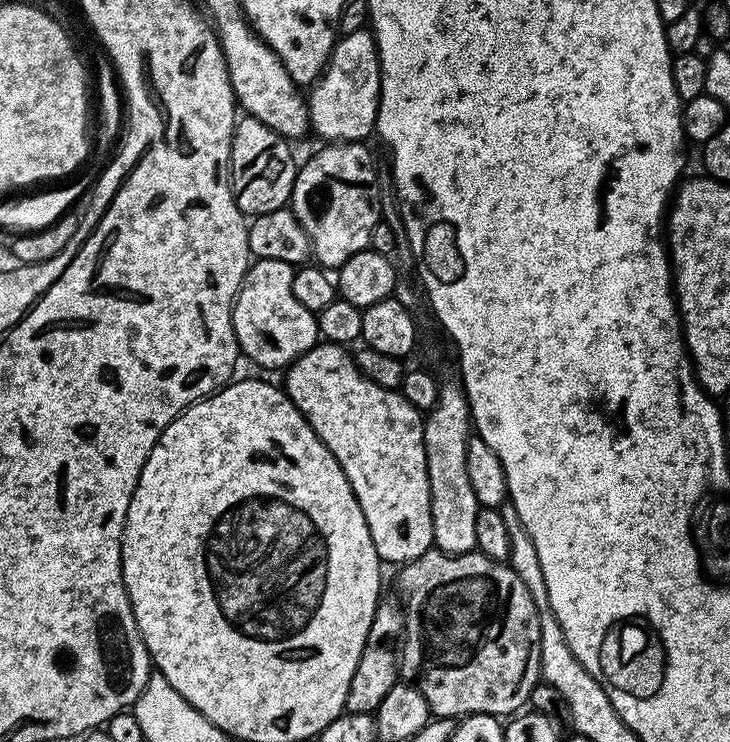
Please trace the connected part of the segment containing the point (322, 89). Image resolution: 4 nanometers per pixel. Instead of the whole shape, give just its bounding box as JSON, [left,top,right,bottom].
[306,27,380,142]

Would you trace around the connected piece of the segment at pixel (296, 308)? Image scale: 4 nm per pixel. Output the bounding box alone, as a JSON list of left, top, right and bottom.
[232,259,320,369]

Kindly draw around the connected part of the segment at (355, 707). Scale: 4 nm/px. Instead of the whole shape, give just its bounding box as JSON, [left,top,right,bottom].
[345,602,406,713]

